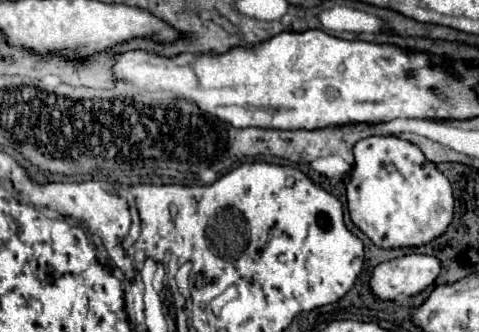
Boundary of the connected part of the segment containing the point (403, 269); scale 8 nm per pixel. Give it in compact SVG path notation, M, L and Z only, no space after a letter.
M407 254L373 268L369 278L371 292L377 300L395 300L397 296L415 296L439 276L439 260L425 254Z

